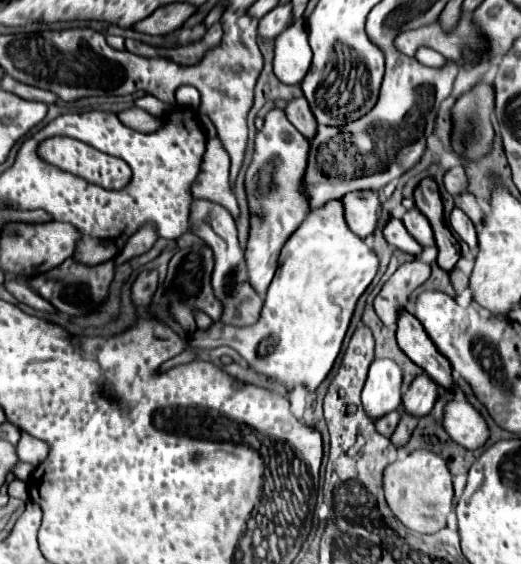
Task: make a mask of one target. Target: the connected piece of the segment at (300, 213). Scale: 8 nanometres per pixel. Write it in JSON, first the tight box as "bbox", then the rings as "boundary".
{"bbox":[245,110,309,296],"boundary":[[[271,110],[265,116],[265,126],[255,138],[255,156],[245,174],[245,190],[251,208],[251,230],[245,250],[249,268],[249,282],[265,296],[271,278],[277,270],[277,258],[287,238],[305,220],[309,206],[301,198],[301,174],[305,172],[305,158],[309,152],[309,140],[285,118],[283,110]]]}

